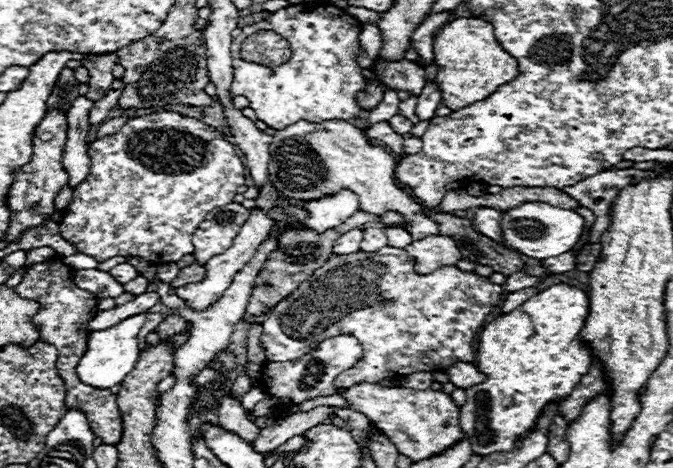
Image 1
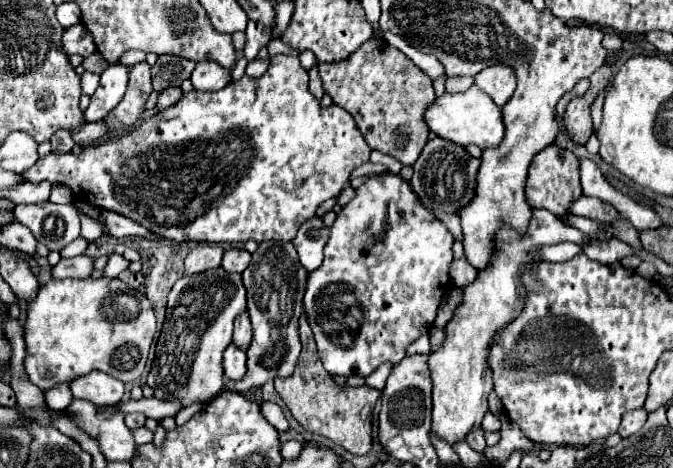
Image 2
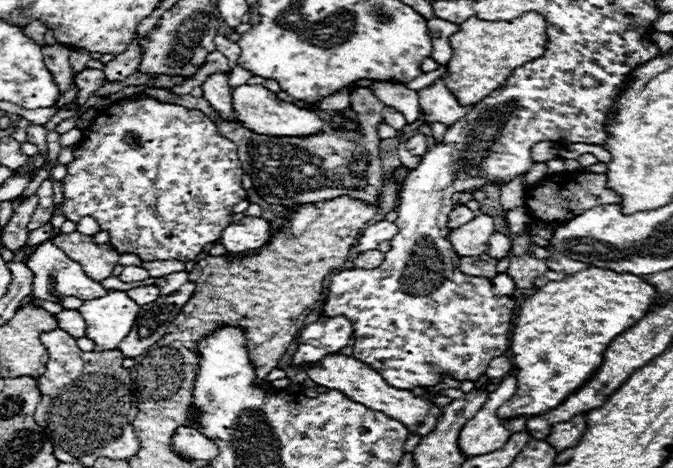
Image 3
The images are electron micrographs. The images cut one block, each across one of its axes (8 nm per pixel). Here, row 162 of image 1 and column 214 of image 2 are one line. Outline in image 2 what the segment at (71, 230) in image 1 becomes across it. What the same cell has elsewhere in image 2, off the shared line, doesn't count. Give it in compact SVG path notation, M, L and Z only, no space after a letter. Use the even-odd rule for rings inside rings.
M274 56L270 60L268 70L260 76L260 78L250 78L250 76L242 76L240 80L230 82L228 86L224 86L222 90L216 92L202 92L202 90L192 90L188 94L184 94L176 104L172 104L170 108L158 112L156 116L148 118L146 122L142 122L134 132L128 132L124 136L116 136L110 138L106 142L98 142L92 144L88 148L84 148L80 154L48 154L44 158L40 158L32 168L28 168L26 172L22 172L22 180L24 182L50 182L52 186L56 184L64 184L68 186L76 198L82 198L84 202L96 204L98 208L110 210L110 212L118 212L122 216L128 216L132 220L136 220L138 224L146 226L148 230L168 238L168 240L202 240L202 242L248 242L248 240L256 240L258 244L264 240L278 240L278 242L290 242L296 236L296 230L300 228L300 224L308 218L312 218L316 214L318 204L322 204L328 198L336 198L342 188L346 186L350 172L364 164L370 158L372 148L366 144L366 140L362 138L360 130L356 128L356 122L352 120L352 116L334 106L332 108L322 108L320 102L308 92L308 72L300 66L300 60L296 56Z

